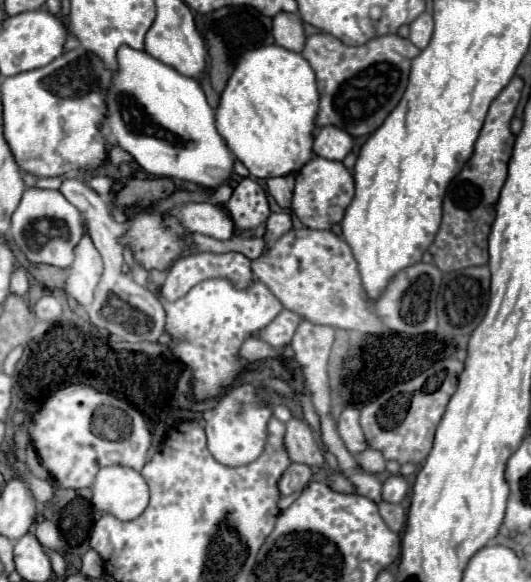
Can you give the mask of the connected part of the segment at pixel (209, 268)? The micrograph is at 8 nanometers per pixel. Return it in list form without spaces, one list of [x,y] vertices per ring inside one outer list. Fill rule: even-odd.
[[[205,252],[205,254],[189,254],[189,256],[183,256],[175,262],[175,266],[169,270],[163,286],[161,286],[161,294],[167,298],[167,300],[177,300],[181,296],[185,296],[195,284],[207,280],[207,278],[229,278],[237,288],[247,288],[255,278],[253,278],[253,272],[249,268],[249,258],[245,258],[243,254],[237,254],[237,252],[229,252],[229,254],[211,254],[211,252]]]

